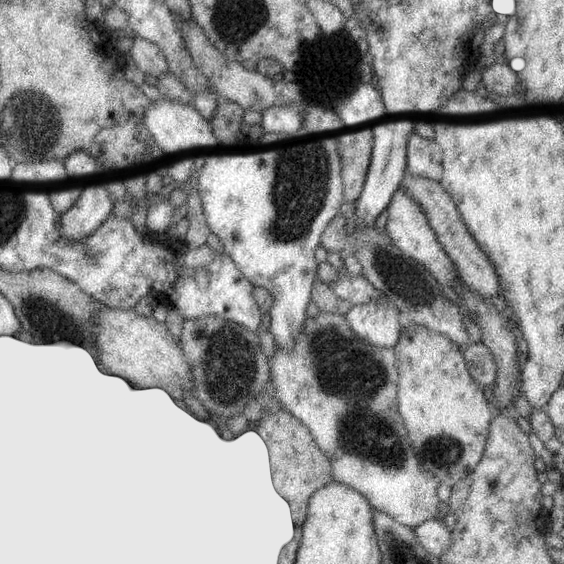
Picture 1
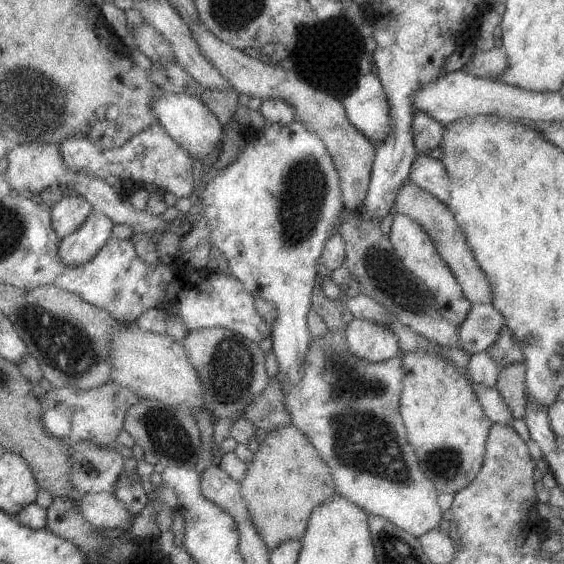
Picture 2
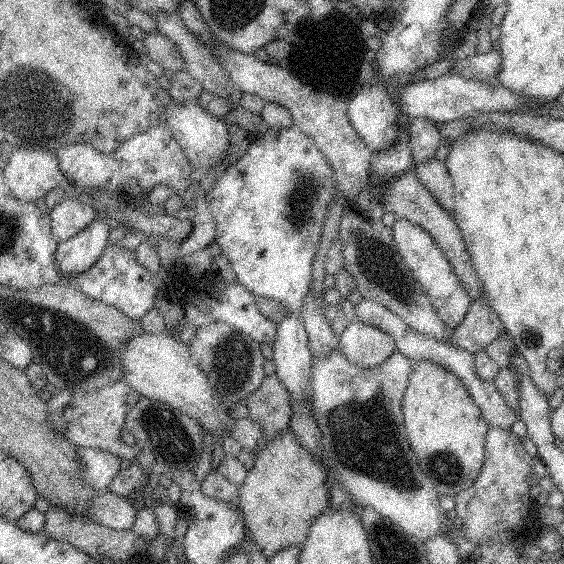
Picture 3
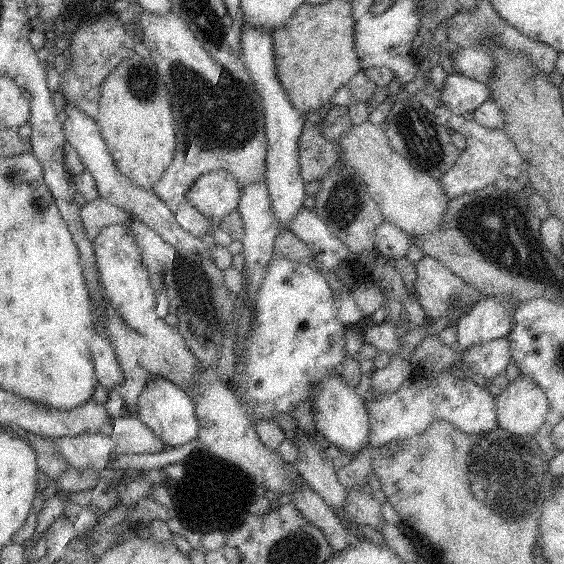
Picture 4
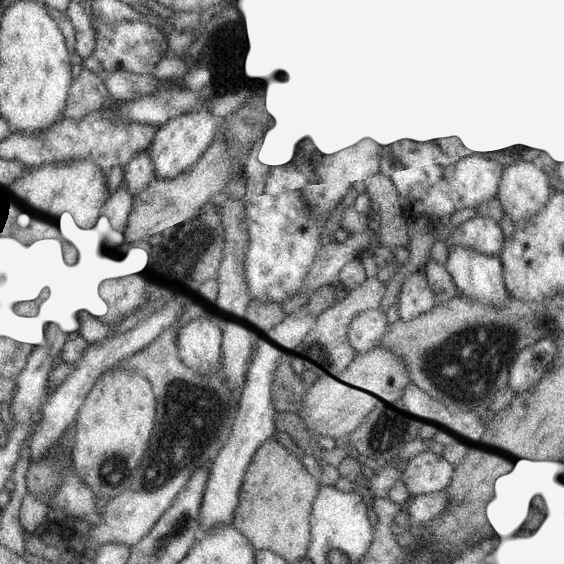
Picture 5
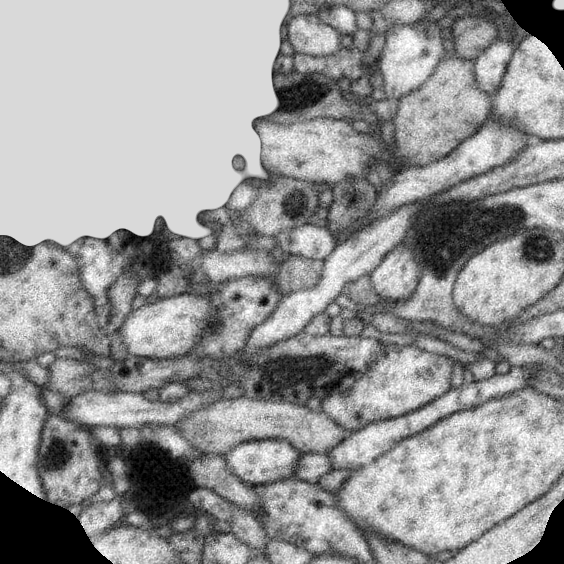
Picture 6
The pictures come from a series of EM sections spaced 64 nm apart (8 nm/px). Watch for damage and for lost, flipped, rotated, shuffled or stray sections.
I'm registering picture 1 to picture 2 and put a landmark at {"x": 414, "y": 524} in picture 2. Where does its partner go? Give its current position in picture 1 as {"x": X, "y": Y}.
{"x": 413, "y": 517}

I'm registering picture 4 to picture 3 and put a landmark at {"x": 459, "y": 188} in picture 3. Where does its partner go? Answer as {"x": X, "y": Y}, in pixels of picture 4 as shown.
{"x": 90, "y": 362}

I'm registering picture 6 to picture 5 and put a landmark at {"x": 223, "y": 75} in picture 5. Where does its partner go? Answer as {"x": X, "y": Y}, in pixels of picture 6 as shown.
{"x": 181, "y": 481}

